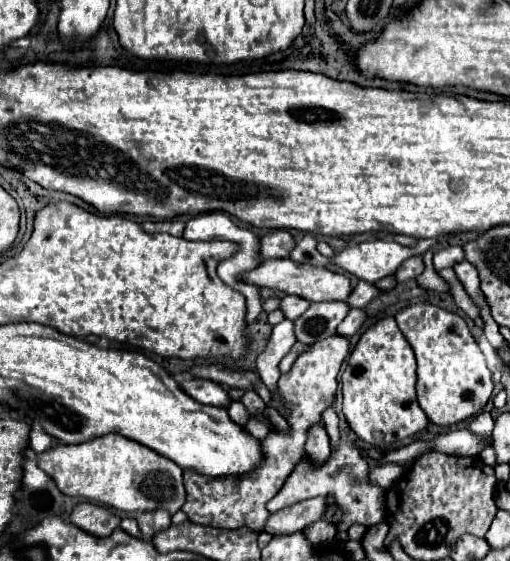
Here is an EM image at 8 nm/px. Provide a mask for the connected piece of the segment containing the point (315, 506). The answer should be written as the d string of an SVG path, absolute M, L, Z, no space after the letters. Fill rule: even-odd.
M312 497L312 499L300 501L300 503L288 505L288 507L280 509L278 513L270 515L268 521L266 521L266 525L262 527L262 531L270 533L274 537L278 533L300 531L308 523L314 523L314 521L322 519L324 503L326 503L326 497Z

